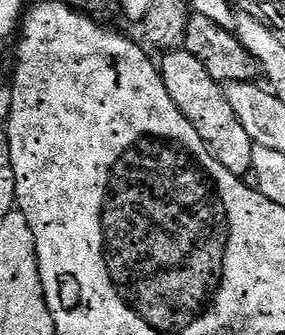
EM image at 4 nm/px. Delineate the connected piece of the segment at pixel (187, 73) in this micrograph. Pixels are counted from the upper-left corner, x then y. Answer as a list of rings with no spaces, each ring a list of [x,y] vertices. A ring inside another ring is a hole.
[[[171,50],[161,60],[161,71],[169,94],[179,109],[194,122],[196,130],[203,135],[217,157],[229,171],[247,174],[252,171],[253,152],[256,146],[249,130],[242,124],[241,118],[233,110],[224,85],[209,74],[206,64],[190,50]],[[246,172],[246,173],[243,173]]]

